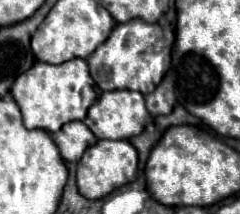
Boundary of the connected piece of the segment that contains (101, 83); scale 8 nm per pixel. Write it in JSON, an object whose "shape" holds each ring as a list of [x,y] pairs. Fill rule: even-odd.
{"shape":[[[130,20],[124,24],[116,24],[110,38],[100,44],[86,62],[100,90],[128,88],[150,94],[169,69],[174,42],[173,30],[164,29],[160,24],[146,24],[144,20]]]}

